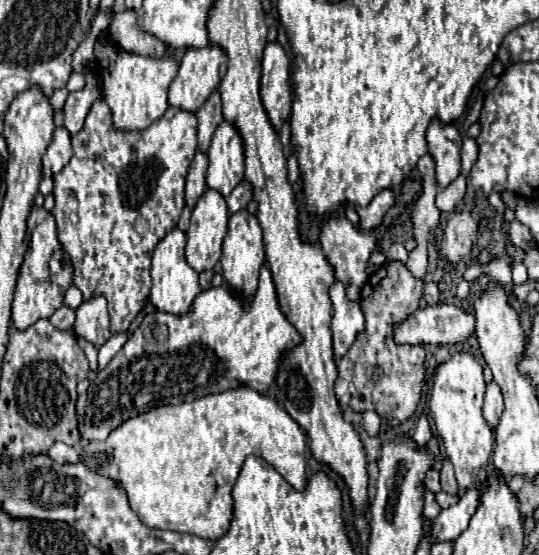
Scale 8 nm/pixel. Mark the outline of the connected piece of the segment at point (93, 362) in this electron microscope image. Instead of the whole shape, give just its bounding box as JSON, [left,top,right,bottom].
[76,336,98,370]

